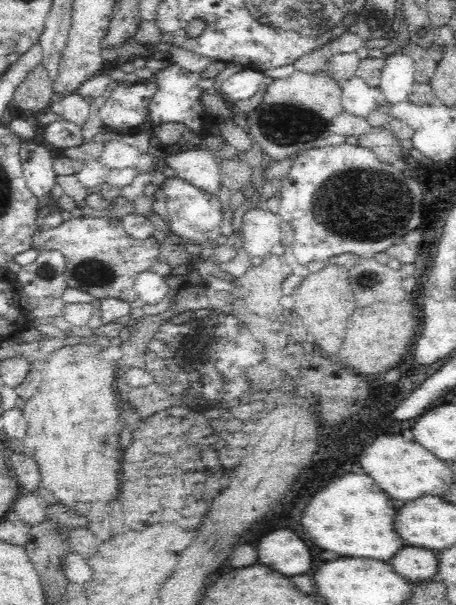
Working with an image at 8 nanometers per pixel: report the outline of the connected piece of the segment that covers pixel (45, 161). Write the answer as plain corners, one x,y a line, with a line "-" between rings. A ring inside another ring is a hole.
22,139
20,158
27,188
38,199
46,197
56,185
57,173
53,168
52,153
43,144
35,143
34,140

